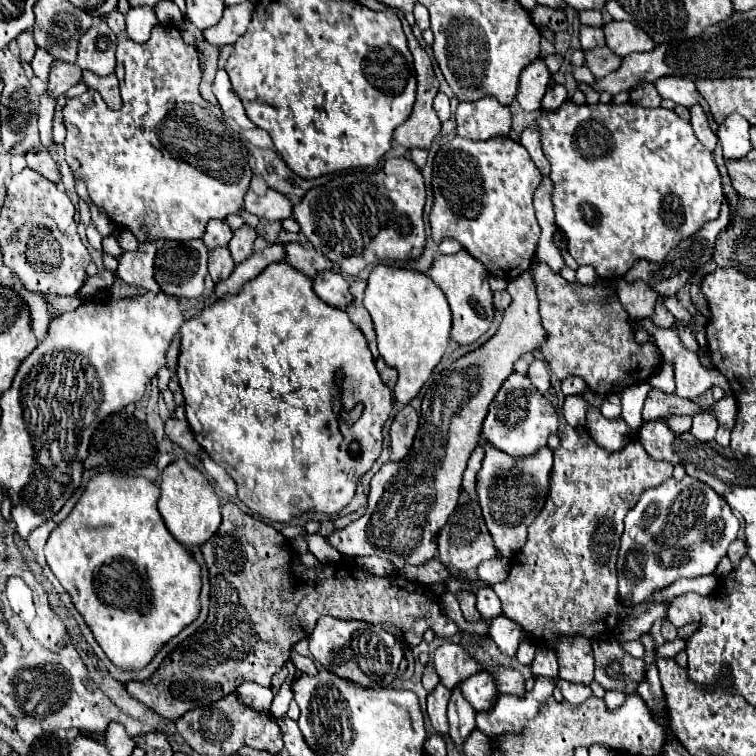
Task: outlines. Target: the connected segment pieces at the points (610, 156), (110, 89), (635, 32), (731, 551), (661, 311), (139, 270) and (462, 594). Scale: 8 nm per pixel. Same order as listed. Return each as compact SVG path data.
M564 102L558 110L552 110L552 112L542 110L540 118L536 120L536 126L540 132L542 150L552 166L550 180L554 184L552 204L554 204L554 212L556 212L556 226L564 234L568 252L576 258L576 262L592 266L600 278L606 278L606 280L622 278L634 266L634 262L640 258L646 258L652 262L664 260L664 256L672 248L676 248L688 236L694 236L702 228L702 224L716 220L720 214L722 184L720 184L720 174L718 174L718 168L714 162L714 156L694 136L690 122L682 120L674 110L666 110L666 108L652 108L650 110L650 108L640 108L632 102L626 102L626 104L614 104L614 102L602 104L602 102L598 102L598 104L582 104L582 106L578 106L574 102Z
M84 70L82 72L82 82L88 86L88 88L94 88L102 94L104 102L110 106L110 108L120 108L122 106L122 98L120 98L120 92L118 92L118 80L114 74L108 74L108 76L96 76L94 72L88 72Z
M612 20L604 26L604 34L606 46L618 56L628 56L632 52L650 52L656 46L642 28L636 28L630 22Z
M734 540L728 548L728 554L726 554L732 562L732 568L736 568L736 564L740 564L740 560L746 556L746 548L744 548L744 540Z
M656 308L656 312L650 316L650 320L652 320L658 328L670 328L670 326L676 322L676 318L674 318L666 308Z
M146 242L138 248L138 252L124 252L118 260L118 278L130 286L140 286L148 292L160 292L160 286L154 280L154 258L156 246Z
M460 590L460 592L456 594L456 598L458 598L458 602L460 602L460 608L462 608L466 620L478 622L478 620L480 620L480 612L476 610L476 596L474 596L470 590Z

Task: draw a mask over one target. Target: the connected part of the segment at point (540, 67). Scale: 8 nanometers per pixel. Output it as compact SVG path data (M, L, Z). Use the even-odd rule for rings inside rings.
M542 58L534 60L528 68L524 68L524 72L520 74L516 100L520 102L520 106L526 112L540 110L540 102L542 102L542 96L550 84L550 80L552 80L552 76L550 76L548 68L544 66Z

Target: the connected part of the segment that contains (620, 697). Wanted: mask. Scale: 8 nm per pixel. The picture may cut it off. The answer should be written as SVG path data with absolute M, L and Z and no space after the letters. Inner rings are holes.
M610 690L604 696L604 702L608 708L618 708L624 704L624 700L626 700L626 692L618 692L618 690Z

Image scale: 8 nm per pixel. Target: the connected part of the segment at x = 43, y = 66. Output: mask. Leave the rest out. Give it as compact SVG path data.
M38 48L34 60L30 62L30 66L34 68L36 78L40 78L42 82L48 82L48 70L50 70L50 64L52 64L52 56L48 56L48 54L44 52L44 48Z

